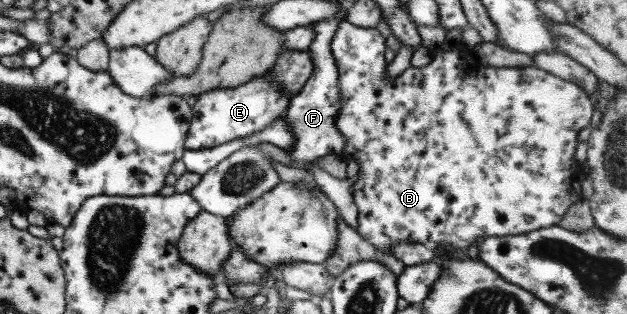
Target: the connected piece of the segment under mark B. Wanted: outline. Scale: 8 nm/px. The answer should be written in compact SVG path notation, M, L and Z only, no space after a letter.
M343 20L338 30L332 36L330 51L338 67L338 87L340 87L340 108L334 116L335 130L345 139L345 148L340 154L346 161L358 163L360 175L351 184L350 192L353 204L357 209L356 231L376 249L390 252L390 245L398 241L412 241L416 243L442 244L449 250L459 248L467 252L467 247L478 246L484 237L499 237L514 234L524 234L530 230L538 230L557 225L566 209L583 200L580 182L587 178L587 170L579 166L574 160L577 138L580 130L591 125L590 116L594 110L592 99L573 82L561 79L539 69L536 66L527 68L482 66L470 54L463 54L458 49L450 50L448 44L432 52L428 64L422 67L408 66L398 78L386 78L386 60L384 60L384 38L375 28L360 28Z

